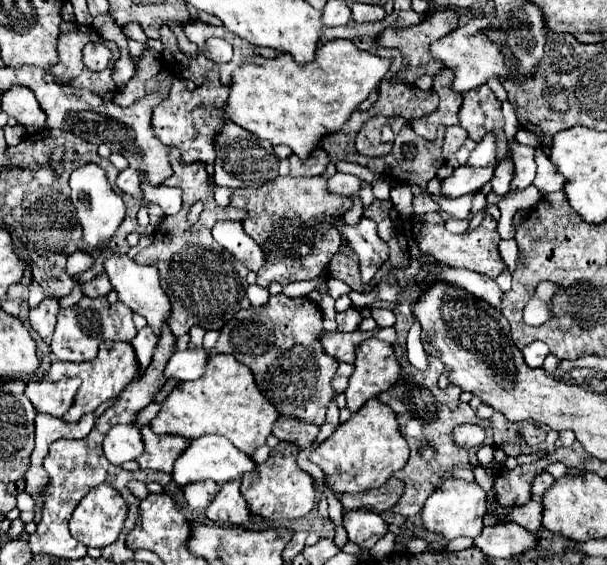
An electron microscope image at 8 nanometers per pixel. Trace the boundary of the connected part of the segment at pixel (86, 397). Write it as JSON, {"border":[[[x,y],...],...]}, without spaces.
{"border":[[[105,341],[105,343],[101,343],[99,355],[93,361],[87,361],[87,363],[55,361],[55,363],[51,363],[51,367],[47,371],[47,377],[79,377],[83,381],[77,395],[75,395],[73,407],[63,415],[63,419],[67,423],[77,423],[81,419],[81,409],[83,409],[83,413],[95,411],[101,403],[109,401],[109,399],[117,399],[119,393],[137,377],[137,371],[139,371],[139,365],[137,365],[135,351],[133,351],[131,343]]]}

